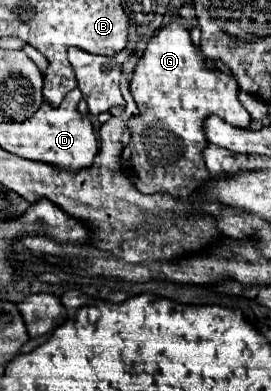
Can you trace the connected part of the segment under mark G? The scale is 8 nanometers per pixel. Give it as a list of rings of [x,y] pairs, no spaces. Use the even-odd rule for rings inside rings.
[[[170,23],[162,27],[148,43],[146,53],[140,57],[130,93],[140,109],[140,117],[128,121],[132,141],[122,153],[124,171],[142,193],[168,193],[174,199],[186,199],[196,193],[202,183],[210,181],[204,165],[202,151],[208,145],[204,133],[204,119],[218,115],[234,127],[248,129],[250,113],[238,101],[238,83],[234,77],[206,67],[200,51],[192,45],[190,33]]]

